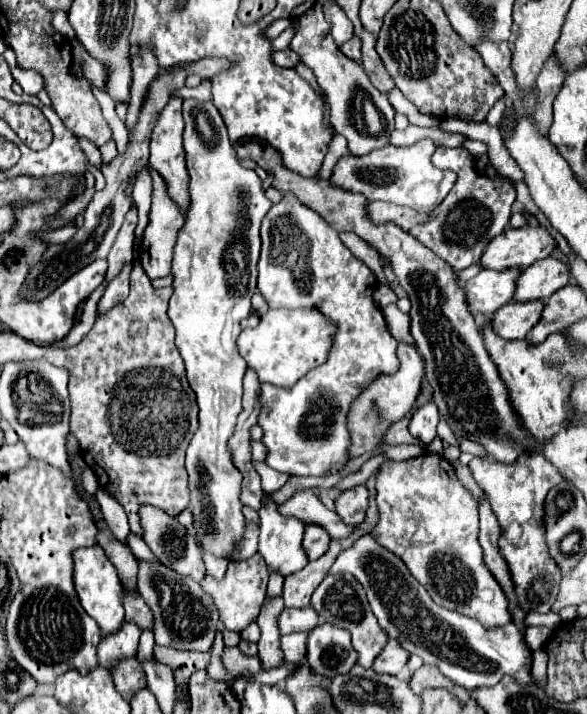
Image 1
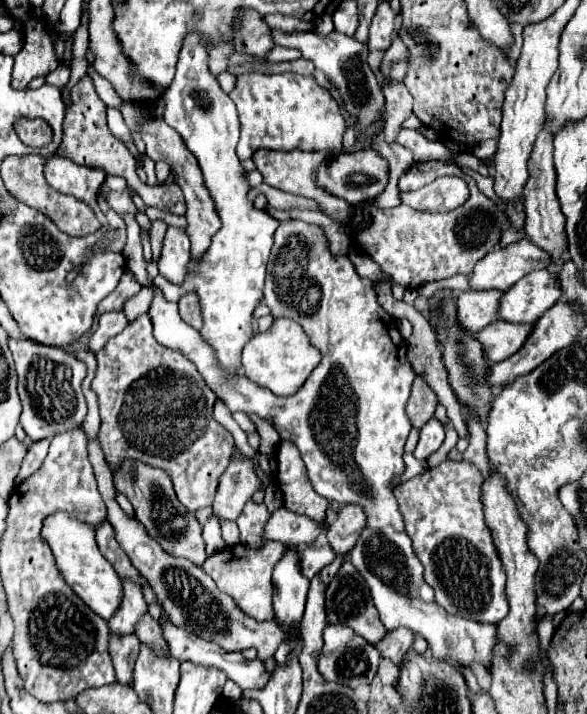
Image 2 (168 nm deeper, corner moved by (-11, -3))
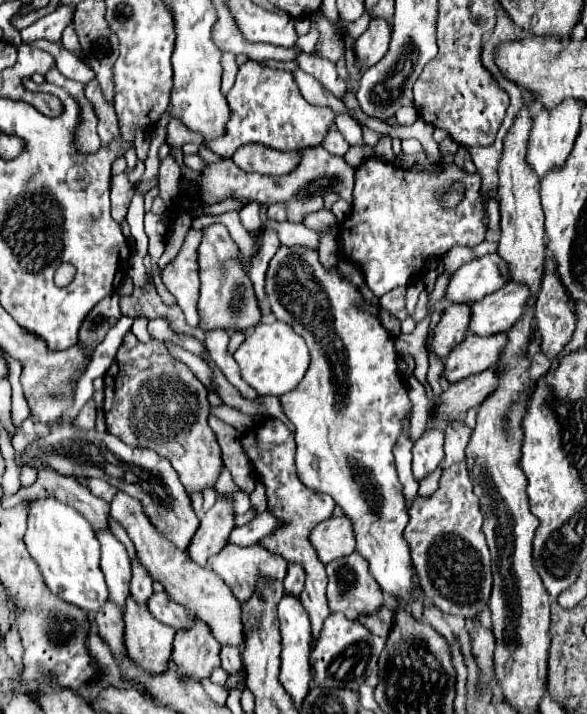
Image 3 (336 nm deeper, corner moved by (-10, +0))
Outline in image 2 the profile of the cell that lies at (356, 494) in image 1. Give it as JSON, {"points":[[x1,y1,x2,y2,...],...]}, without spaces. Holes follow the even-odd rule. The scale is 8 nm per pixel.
{"points":[[345,505,337,513,337,519,329,523,327,541,337,555,347,553,355,547,359,533,365,529,365,525,367,525,367,515,363,513,363,507]]}

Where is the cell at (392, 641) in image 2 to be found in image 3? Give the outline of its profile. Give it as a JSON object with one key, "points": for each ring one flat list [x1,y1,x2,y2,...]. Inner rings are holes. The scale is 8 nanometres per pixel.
{"points":[[384,604,384,610,378,610,378,614,368,614,366,618,358,618,358,622,362,622,370,632,386,638,394,622,394,608]]}

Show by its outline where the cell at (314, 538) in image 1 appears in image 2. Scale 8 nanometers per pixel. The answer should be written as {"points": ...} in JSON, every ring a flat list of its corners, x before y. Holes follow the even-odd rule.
{"points":[[307,545,301,551,301,571,305,577,315,577,315,573,319,573,321,569,325,569,329,563,333,563,335,559,335,551,331,549,331,545]]}

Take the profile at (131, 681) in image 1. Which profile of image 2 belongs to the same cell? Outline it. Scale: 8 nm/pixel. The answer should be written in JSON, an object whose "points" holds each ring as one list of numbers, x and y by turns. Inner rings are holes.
{"points":[[111,635,109,641,109,653,115,665,115,673,117,673,117,681,123,685,131,685,133,681,133,667,135,667,135,657,139,655,141,649,141,641,137,637,115,637]]}

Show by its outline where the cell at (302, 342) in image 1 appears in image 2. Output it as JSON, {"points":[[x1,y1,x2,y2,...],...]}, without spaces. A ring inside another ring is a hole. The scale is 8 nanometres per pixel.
{"points":[[279,317,273,321,271,329,265,333,253,335,253,339,243,349,243,371,245,375,257,383,273,391,279,397,293,395,309,377,309,373,319,365,319,349,311,345,309,337,303,333,303,327,287,317]]}

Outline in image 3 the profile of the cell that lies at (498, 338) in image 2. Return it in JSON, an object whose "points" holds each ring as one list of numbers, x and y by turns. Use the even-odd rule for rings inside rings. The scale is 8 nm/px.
{"points":[[468,334,458,346,454,346,450,356,444,360,442,378,448,384,456,384,468,376,492,368,504,346,506,346,506,334,494,334,486,338]]}

